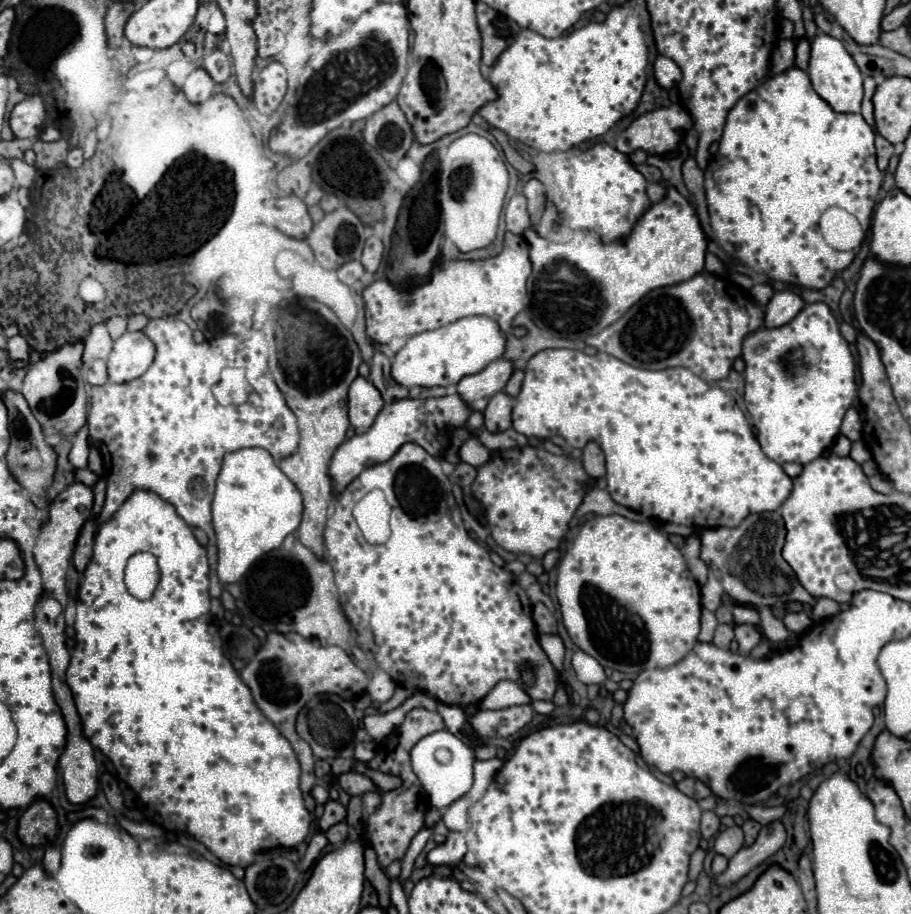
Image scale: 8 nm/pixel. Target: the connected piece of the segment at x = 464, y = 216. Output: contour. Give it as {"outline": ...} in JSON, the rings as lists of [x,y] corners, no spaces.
{"outline":[[[468,133],[456,139],[440,161],[438,201],[444,215],[446,237],[460,253],[486,249],[498,233],[500,213],[508,191],[508,169],[496,147],[480,135]]]}

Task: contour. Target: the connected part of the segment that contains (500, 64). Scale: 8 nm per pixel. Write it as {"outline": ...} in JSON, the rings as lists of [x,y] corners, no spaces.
{"outline":[[[616,5],[604,23],[590,23],[556,39],[522,29],[492,67],[488,79],[500,97],[486,103],[480,115],[536,151],[568,151],[604,135],[636,109],[646,87],[646,67],[648,43],[640,19],[622,5]]]}

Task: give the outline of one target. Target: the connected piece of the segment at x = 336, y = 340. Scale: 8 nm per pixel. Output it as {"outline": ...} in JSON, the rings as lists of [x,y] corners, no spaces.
{"outline":[[[298,297],[286,303],[282,301],[278,307],[278,317],[274,319],[266,339],[270,347],[268,369],[288,407],[298,417],[300,429],[298,451],[282,459],[278,467],[302,493],[304,515],[298,527],[298,541],[318,559],[322,559],[322,533],[328,505],[332,501],[332,477],[328,475],[328,465],[334,451],[346,439],[346,431],[350,427],[348,387],[358,377],[358,347],[334,311],[308,297]]]}

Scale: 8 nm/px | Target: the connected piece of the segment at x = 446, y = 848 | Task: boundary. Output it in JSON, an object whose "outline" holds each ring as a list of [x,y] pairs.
{"outline":[[[448,831],[446,841],[438,847],[434,847],[428,853],[428,861],[432,865],[454,865],[458,861],[462,861],[466,853],[466,841],[464,841],[464,833],[460,831]]]}

